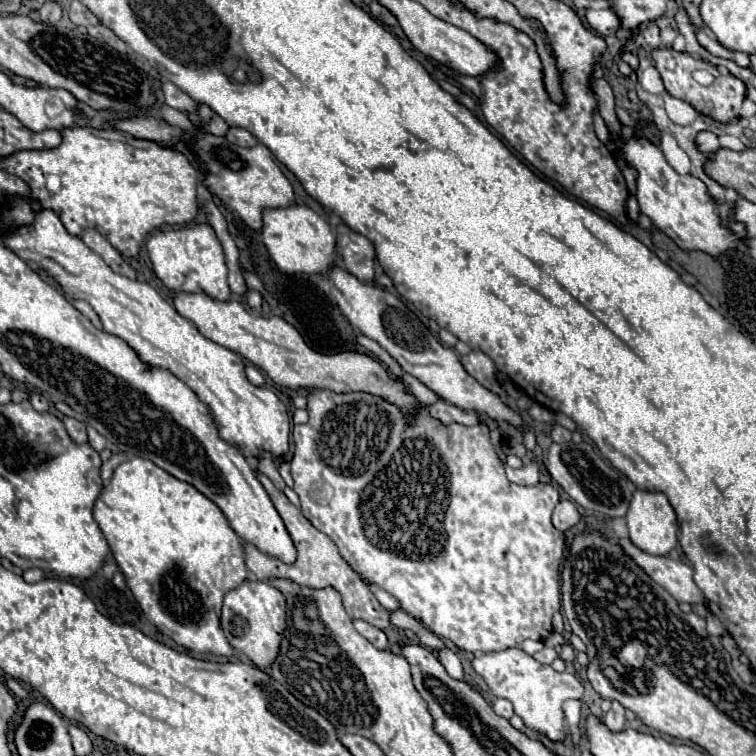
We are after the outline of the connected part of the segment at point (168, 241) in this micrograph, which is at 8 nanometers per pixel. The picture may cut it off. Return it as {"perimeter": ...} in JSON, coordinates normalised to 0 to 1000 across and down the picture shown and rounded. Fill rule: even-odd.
{"perimeter":[[[257,295],[233,303],[206,306],[204,311],[198,311],[193,327],[204,361],[222,382],[241,388],[270,388],[286,398],[304,396],[307,385],[299,372],[302,356],[299,356],[296,332],[283,303],[275,295]]]}

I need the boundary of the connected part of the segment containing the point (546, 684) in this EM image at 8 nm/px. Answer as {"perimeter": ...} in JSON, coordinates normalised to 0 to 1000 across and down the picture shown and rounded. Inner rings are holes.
{"perimeter":[[[688,856],[630,866],[624,874],[627,888],[640,896],[648,914],[656,922],[667,922],[680,933],[680,943],[693,954],[698,964],[722,972],[733,983],[746,983],[749,975],[749,948],[743,933],[749,925],[770,925],[772,909],[757,890],[738,890],[728,880],[712,877],[706,869],[693,864]]]}

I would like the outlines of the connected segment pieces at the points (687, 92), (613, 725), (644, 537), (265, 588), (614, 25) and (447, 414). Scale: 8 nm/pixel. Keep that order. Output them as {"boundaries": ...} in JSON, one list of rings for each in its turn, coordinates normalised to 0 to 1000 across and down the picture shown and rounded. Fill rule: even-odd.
{"boundaries":[[[[868,65],[868,67],[862,70],[862,78],[865,78],[865,86],[868,86],[868,91],[870,91],[876,107],[878,107],[881,120],[884,120],[889,128],[913,136],[918,144],[923,144],[926,149],[942,155],[944,160],[950,160],[950,163],[955,163],[955,165],[958,165],[958,163],[966,163],[966,160],[971,160],[971,157],[976,155],[976,147],[979,147],[981,134],[984,134],[984,128],[987,128],[984,107],[979,107],[976,102],[968,102],[966,97],[963,97],[963,99],[952,99],[947,89],[942,89],[942,86],[937,86],[937,83],[931,83],[931,81],[921,81],[921,78],[915,78],[913,73],[897,70],[897,67],[892,67],[892,65]],[[921,91],[934,91],[934,94],[939,94],[939,97],[944,99],[944,110],[937,112],[937,115],[931,115],[931,112],[926,112],[923,107],[918,107],[915,94],[921,94]]],[[[810,929],[810,937],[799,948],[799,958],[812,968],[823,967],[825,962],[827,937],[817,929]]],[[[841,649],[833,665],[833,673],[828,679],[828,689],[831,689],[831,700],[833,700],[833,716],[849,726],[852,731],[862,731],[862,734],[884,734],[897,713],[894,713],[894,679],[889,673],[889,668],[884,665],[878,652],[857,652],[857,649]]],[[[323,769],[312,779],[302,782],[294,803],[294,832],[299,845],[312,861],[325,864],[344,885],[360,880],[368,866],[376,827],[378,827],[378,795],[376,787],[349,769]]],[[[775,12],[775,20],[772,20],[775,30],[780,33],[780,38],[786,38],[791,46],[802,49],[802,46],[812,46],[817,38],[820,38],[820,28],[817,22],[812,20],[812,15],[807,12]]],[[[579,530],[574,536],[566,536],[566,541],[569,541],[569,549],[577,552],[579,557],[585,557],[587,562],[595,562],[595,560],[630,562],[635,557],[632,546],[619,546],[608,538],[601,538],[598,533],[590,533],[590,530]]]]}

